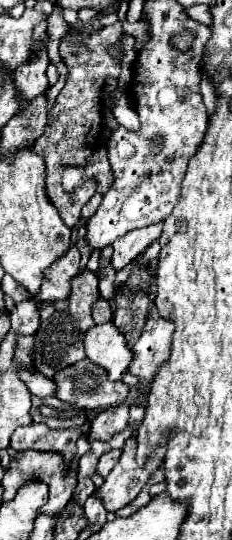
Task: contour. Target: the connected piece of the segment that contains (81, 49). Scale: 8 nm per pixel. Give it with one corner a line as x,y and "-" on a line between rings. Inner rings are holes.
117,21
117,23
103,27
101,31
95,31
91,35
85,33
85,37
83,37
85,43
81,43
81,45
75,45
71,39
63,39
61,49
59,49
59,53
67,65
65,87
57,95
55,105
49,111
49,121
47,121
41,137
35,141
33,151
41,153
41,157
45,159
47,193
67,227
75,227
79,223
81,209
95,195
95,187
93,187
93,179
91,179
89,183
85,183
85,187
79,187
75,191
75,195
65,195
65,191
61,191
61,171
65,169
65,165
85,165
85,159
99,145
105,77
109,77
109,75
119,77
119,73
121,73
119,61
113,59
105,49
107,49
107,45
119,45
121,35
123,35
121,21

